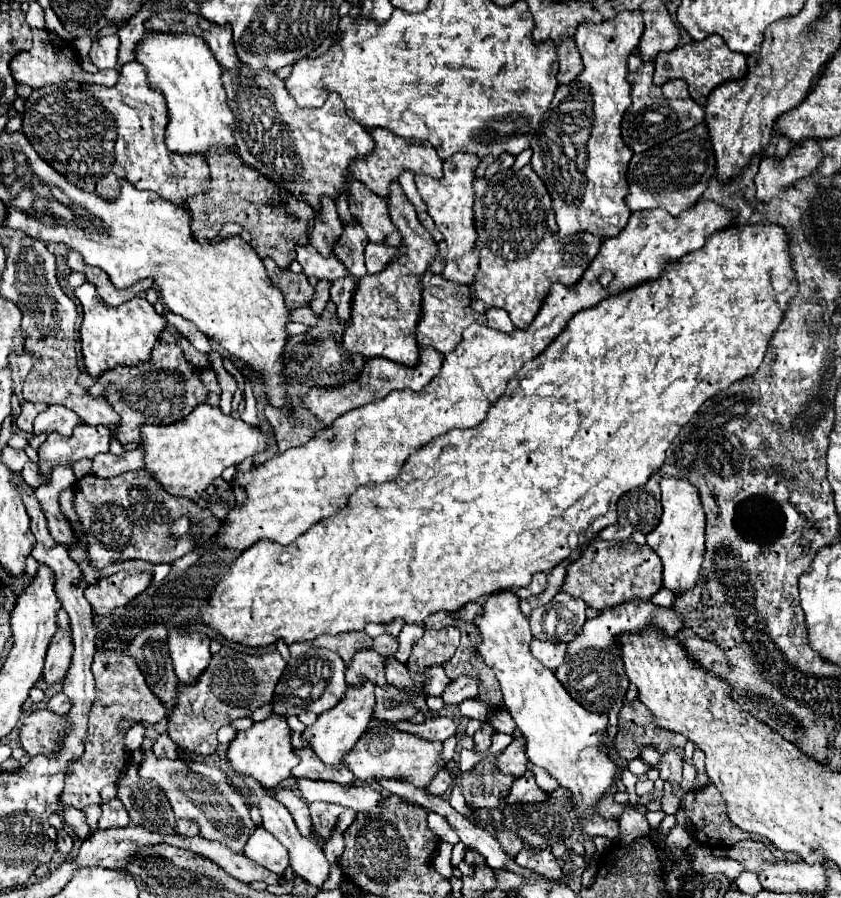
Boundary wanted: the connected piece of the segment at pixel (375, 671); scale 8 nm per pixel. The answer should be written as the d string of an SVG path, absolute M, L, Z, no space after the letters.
M373 649L357 653L357 657L353 657L353 665L347 669L347 685L359 687L363 685L363 681L371 681L373 685L387 687L389 683L385 681L385 665L385 657L381 657Z

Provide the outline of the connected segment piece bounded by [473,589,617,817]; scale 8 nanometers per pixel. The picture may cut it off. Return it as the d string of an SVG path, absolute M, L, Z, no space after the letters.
M503 589L489 595L483 613L477 615L473 623L479 629L475 651L481 661L493 669L499 681L503 703L527 739L529 761L543 767L561 787L567 787L573 793L577 817L595 815L595 803L607 795L617 777L617 765L609 759L609 751L603 745L607 737L607 717L585 711L561 681L557 681L555 673L531 655L529 645L533 633L529 629L529 619L519 609L515 591Z

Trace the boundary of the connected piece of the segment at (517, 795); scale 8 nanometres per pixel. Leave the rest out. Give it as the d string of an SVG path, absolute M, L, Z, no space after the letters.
M525 773L527 777L521 777L521 779L515 779L513 781L513 787L511 787L511 793L507 795L505 803L539 803L539 801L545 801L549 797L547 791L543 791L537 783L535 783L535 777L533 773Z

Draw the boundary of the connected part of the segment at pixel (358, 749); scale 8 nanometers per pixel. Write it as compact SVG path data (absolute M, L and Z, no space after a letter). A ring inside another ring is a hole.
M377 725L377 727L369 727L355 743L355 747L345 755L345 767L361 781L387 777L387 779L405 779L415 787L427 787L433 775L441 769L437 763L439 755L441 755L439 741L425 741L417 735L399 731L395 727ZM377 731L385 731L387 735L381 737Z

